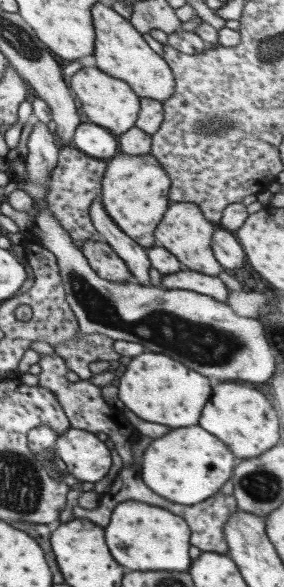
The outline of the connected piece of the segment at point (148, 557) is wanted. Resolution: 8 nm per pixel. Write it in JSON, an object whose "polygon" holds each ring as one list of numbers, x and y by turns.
{"polygon":[[136,501,118,503,112,509,110,523,104,527,104,539,106,539,106,545,108,545,114,561,132,571,186,571,190,565,188,535,190,535,190,531,180,517,176,517,168,511,162,511,161,507,136,503]]}

